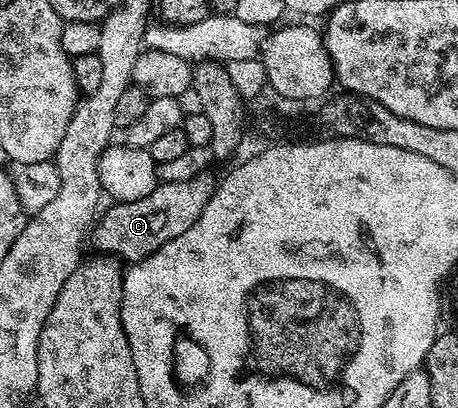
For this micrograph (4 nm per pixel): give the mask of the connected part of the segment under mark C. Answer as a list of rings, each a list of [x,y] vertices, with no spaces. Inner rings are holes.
[[[207,171],[186,182],[160,182],[155,190],[146,194],[146,198],[138,198],[134,202],[116,202],[111,205],[113,208],[105,207],[91,229],[90,244],[92,240],[97,253],[115,254],[124,262],[145,260],[154,254],[154,250],[166,246],[170,238],[186,234],[186,230],[198,222],[218,183],[217,177],[212,175],[211,171]]]

